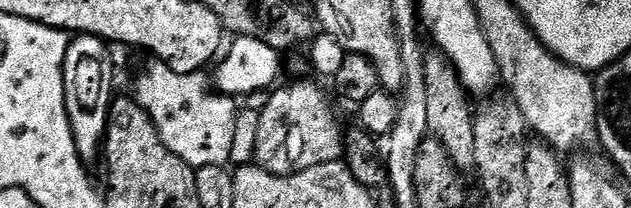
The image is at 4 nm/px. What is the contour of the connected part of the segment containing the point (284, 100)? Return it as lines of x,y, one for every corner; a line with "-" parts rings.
300,79
297,85
269,92
268,102
256,125
255,164
274,175
285,177
322,163
339,161
344,156
345,126
340,126
336,109
324,98
323,91
304,80
308,79

